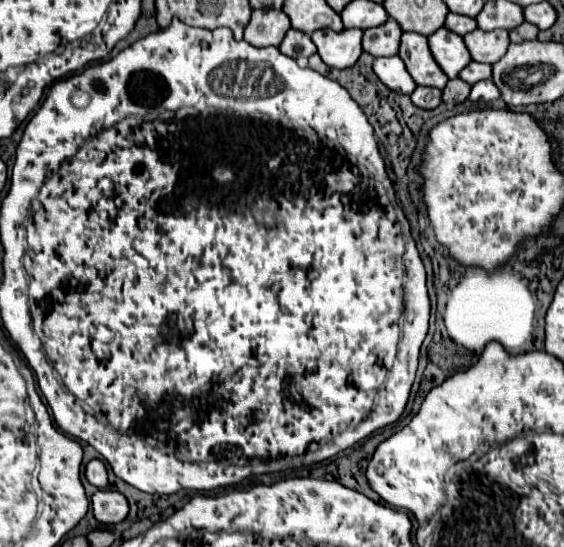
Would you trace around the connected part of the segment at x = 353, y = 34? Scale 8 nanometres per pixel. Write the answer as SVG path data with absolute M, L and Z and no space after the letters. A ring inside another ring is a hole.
M319 29L311 35L323 63L337 69L347 69L355 65L355 61L363 53L361 37L361 29L343 29L339 33L331 29Z

